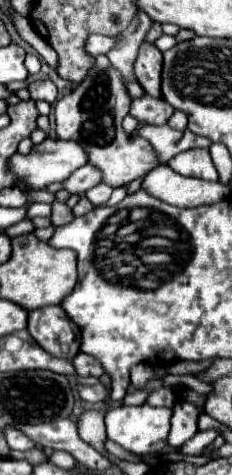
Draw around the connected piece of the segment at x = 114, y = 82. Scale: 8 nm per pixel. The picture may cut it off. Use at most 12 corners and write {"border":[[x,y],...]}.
{"border":[[96,56],[56,102],[56,136],[78,142],[116,188],[158,166],[126,134],[126,80]]}

